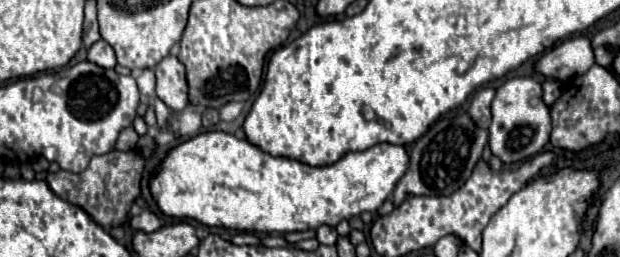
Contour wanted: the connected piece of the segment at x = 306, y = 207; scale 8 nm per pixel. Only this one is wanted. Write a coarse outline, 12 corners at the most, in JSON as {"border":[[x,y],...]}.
{"border":[[213,130],[149,178],[165,216],[303,232],[375,212],[403,146],[331,166]]}

